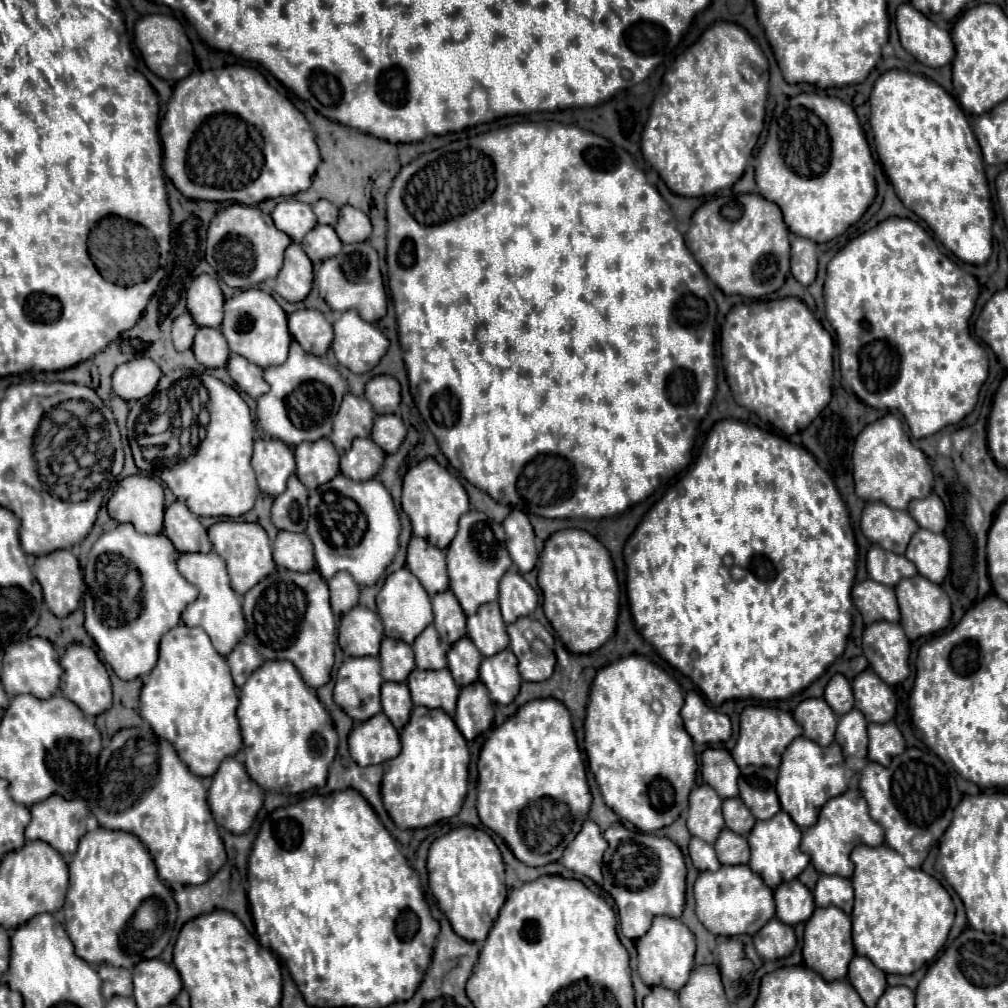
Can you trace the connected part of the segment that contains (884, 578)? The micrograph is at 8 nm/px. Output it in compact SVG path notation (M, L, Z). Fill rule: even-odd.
M872 545L868 551L866 569L874 581L890 587L894 587L902 577L914 577L918 573L914 563L904 555L890 553L878 545Z

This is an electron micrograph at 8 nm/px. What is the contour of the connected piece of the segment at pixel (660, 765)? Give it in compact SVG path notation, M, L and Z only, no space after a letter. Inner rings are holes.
M628 655L602 667L592 683L586 709L584 733L590 771L602 791L604 803L620 817L632 821L640 831L650 833L670 825L688 807L688 793L696 779L696 757L692 737L686 733L680 717L684 693L674 677L642 655Z

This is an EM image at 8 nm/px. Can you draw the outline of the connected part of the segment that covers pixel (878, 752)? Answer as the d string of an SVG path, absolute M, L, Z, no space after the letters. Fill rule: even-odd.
M894 721L882 725L868 725L868 759L888 765L898 753L904 751L904 737Z

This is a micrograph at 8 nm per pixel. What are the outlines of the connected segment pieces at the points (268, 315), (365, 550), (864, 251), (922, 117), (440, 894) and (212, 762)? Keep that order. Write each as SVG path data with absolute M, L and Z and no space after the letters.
M246 289L228 299L224 303L224 321L220 329L230 345L230 351L246 357L248 361L254 361L258 367L282 365L288 357L292 337L286 327L286 313L270 293L260 289Z
M338 473L332 481L318 487L320 493L320 505L316 507L316 513L310 517L306 535L310 537L314 545L314 557L316 567L322 573L324 579L330 579L336 571L348 571L358 585L374 585L378 577L386 571L386 567L392 563L396 551L398 551L398 535L400 535L400 519L394 509L392 497L388 489L382 485L380 479L368 479L368 481L352 481L346 475Z
M888 217L886 221L878 223L874 229L858 235L856 239L852 239L844 249L840 249L828 263L826 267L826 281L824 281L824 301L826 301L826 317L832 325L832 329L836 331L838 337L838 353L840 353L840 373L842 373L842 381L844 385L852 387L852 391L860 397L860 401L864 401L870 407L876 409L888 409L888 411L896 411L900 413L906 421L908 427L912 431L914 437L928 437L934 435L936 431L940 431L944 425L952 425L958 423L964 415L968 415L978 399L978 391L982 387L982 383L988 377L988 357L986 351L982 349L982 345L978 341L974 341L974 337L970 335L970 327L968 321L972 317L974 311L974 303L976 297L980 293L980 285L978 281L964 271L962 267L958 267L954 261L950 261L934 243L934 239L912 219L900 219L900 217Z
M892 69L892 71L886 71L882 73L876 83L874 83L874 89L872 89L872 95L870 95L870 109L872 109L872 115L870 115L870 127L874 131L874 143L876 143L876 153L878 153L878 159L882 163L882 169L884 173L888 175L896 195L900 197L900 201L912 209L920 219L924 219L928 223L928 227L936 233L936 237L940 239L940 243L952 251L956 257L960 257L962 261L966 263L972 263L972 265L982 265L988 261L990 253L992 253L992 209L990 209L990 191L988 191L988 183L986 183L986 175L984 175L984 165L982 165L982 153L978 149L978 141L974 137L974 133L970 135L970 123L962 111L962 107L958 105L958 101L948 93L944 91L938 83L934 83L932 79L920 74L908 73L908 71L900 71L900 69Z
M470 825L452 829L430 845L426 867L430 873L430 891L436 897L440 911L448 917L452 929L466 941L484 941L492 923L498 917L498 911L504 905L506 893L508 893L506 883L504 883L504 861L502 861L500 849L492 841L492 837L486 831L482 831L478 827L470 827Z
M184 623L170 629L170 633L166 633L160 641L158 663L152 669L146 685L142 687L140 713L152 725L158 737L168 739L178 749L180 759L198 777L214 775L220 761L226 757L232 757L242 747L236 707L238 707L238 689L232 681L226 659L220 653L216 653L216 649L210 643L210 637L202 629L188 627Z

